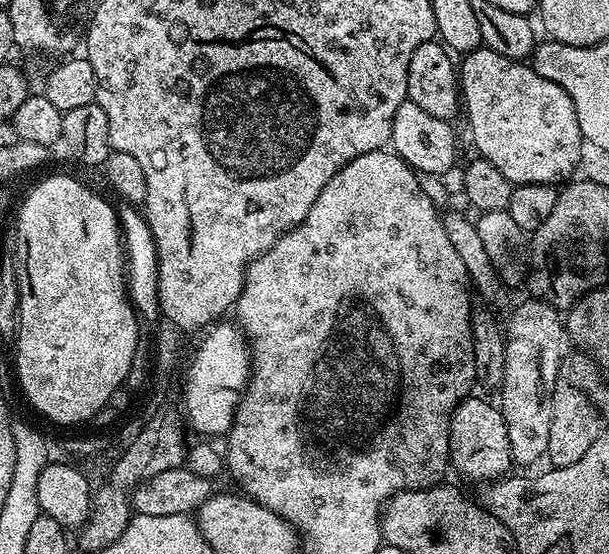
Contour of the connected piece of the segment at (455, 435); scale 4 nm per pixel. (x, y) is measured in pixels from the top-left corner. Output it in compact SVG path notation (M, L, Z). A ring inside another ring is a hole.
M473 399L462 400L453 411L449 423L449 464L461 476L492 482L502 479L515 464L507 438L507 422L496 403Z

